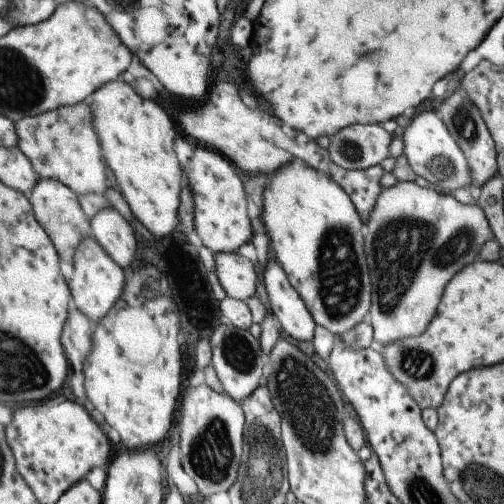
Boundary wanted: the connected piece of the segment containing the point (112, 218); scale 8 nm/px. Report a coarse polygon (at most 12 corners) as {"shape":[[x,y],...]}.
{"shape":[[114,207],[91,220],[92,234],[124,270],[131,270],[137,240]]}

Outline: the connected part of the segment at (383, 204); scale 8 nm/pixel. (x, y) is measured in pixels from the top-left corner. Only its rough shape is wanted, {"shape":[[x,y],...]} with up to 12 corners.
{"shape":[[383,187],[362,229],[373,347],[417,336],[492,230],[478,204]]}

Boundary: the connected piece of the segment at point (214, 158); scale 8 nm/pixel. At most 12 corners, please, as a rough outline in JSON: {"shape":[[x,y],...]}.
{"shape":[[209,148],[187,170],[205,247],[251,240],[243,180]]}

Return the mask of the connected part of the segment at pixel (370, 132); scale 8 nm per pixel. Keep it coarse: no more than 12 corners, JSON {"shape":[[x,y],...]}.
{"shape":[[353,124],[329,137],[342,169],[363,170],[389,156],[381,125]]}

